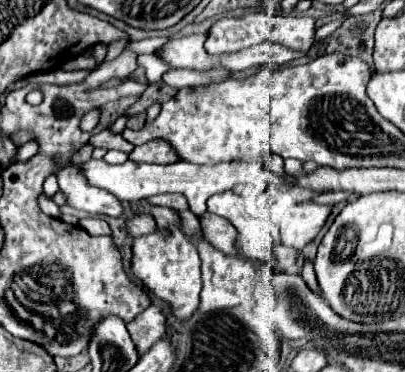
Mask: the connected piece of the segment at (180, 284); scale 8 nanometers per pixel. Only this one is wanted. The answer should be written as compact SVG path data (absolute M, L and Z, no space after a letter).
M137 200L131 204L131 210L135 214L149 214L155 220L155 230L147 236L137 236L131 246L131 270L137 280L143 282L145 288L153 290L153 294L167 302L171 308L171 314L179 320L191 318L199 304L199 292L201 292L201 264L199 264L199 252L195 248L195 240L191 240L185 230L181 228L181 218L173 208L155 206L147 200Z

